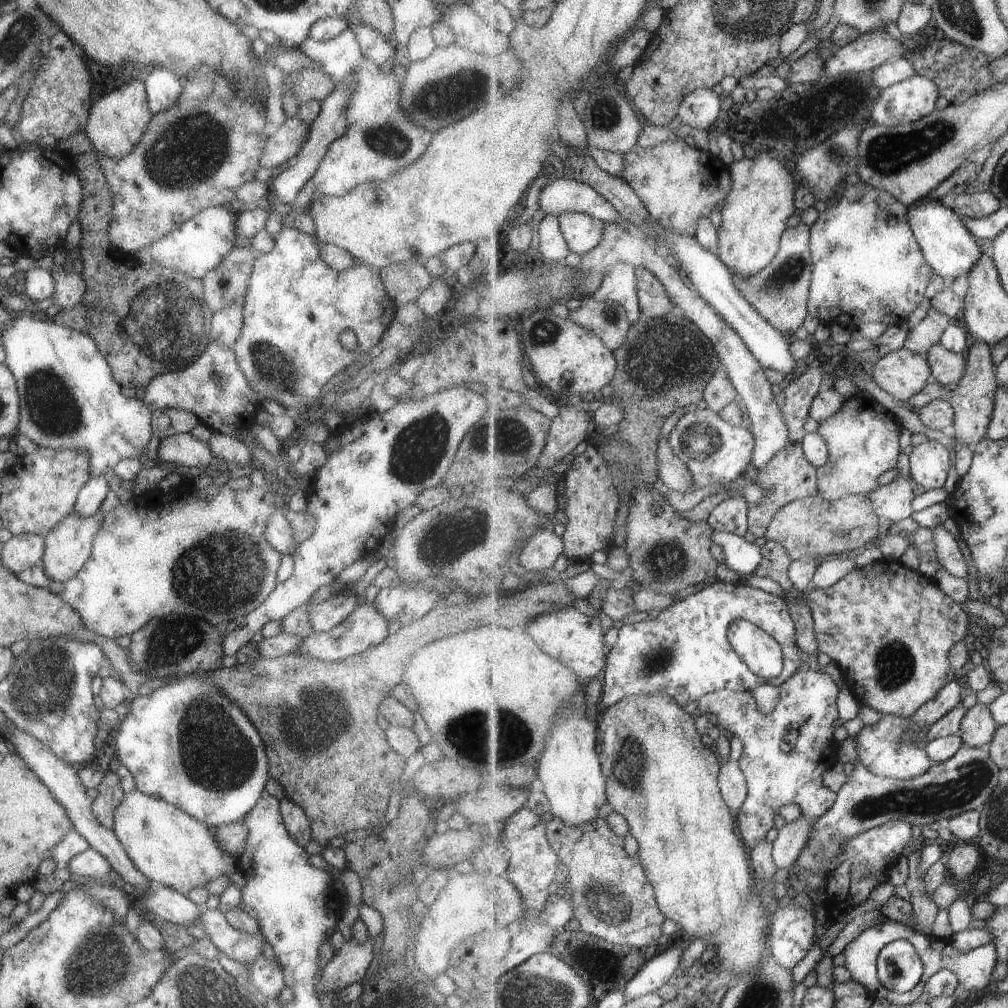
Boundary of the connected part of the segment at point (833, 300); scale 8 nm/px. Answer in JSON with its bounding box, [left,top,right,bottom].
[808,182,936,326]

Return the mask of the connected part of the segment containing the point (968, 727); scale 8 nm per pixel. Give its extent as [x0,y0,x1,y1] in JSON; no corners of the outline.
[961,703,998,747]

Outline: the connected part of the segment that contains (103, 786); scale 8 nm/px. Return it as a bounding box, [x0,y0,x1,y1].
[90,773,123,830]

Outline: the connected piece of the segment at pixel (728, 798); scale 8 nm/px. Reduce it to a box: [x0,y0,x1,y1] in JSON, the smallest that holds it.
[719,761,748,814]

